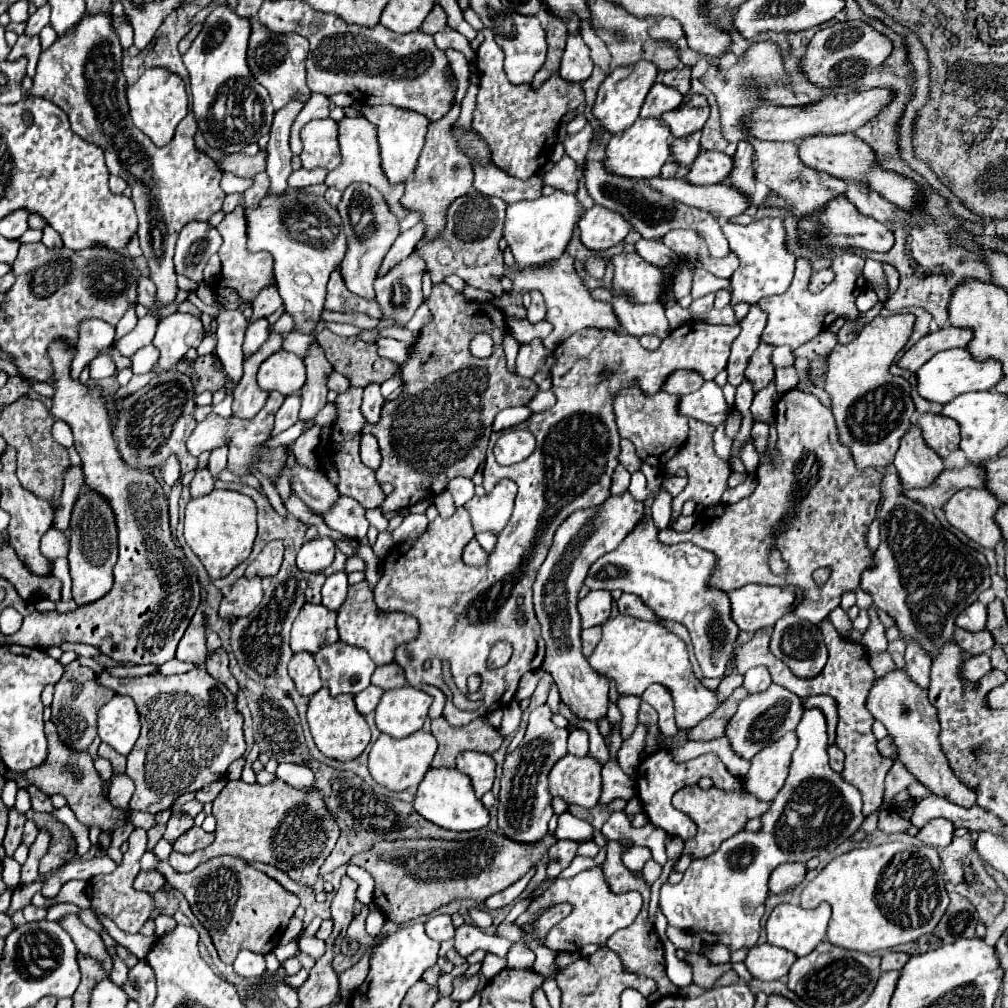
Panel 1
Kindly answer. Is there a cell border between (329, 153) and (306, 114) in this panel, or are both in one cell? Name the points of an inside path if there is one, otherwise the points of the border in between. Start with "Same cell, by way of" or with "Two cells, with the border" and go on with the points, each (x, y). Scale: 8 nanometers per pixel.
Two cells, with the border (300, 157), (302, 152), (302, 140), (300, 137), (300, 131), (303, 129), (303, 126), (305, 124), (308, 124), (311, 120), (329, 117)

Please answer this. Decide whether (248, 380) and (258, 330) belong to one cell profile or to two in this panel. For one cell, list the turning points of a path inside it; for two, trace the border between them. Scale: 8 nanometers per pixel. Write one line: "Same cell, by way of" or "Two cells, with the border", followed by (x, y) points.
Two cells, with the border (244, 359), (257, 352), (265, 343), (265, 340), (269, 338), (270, 333)

